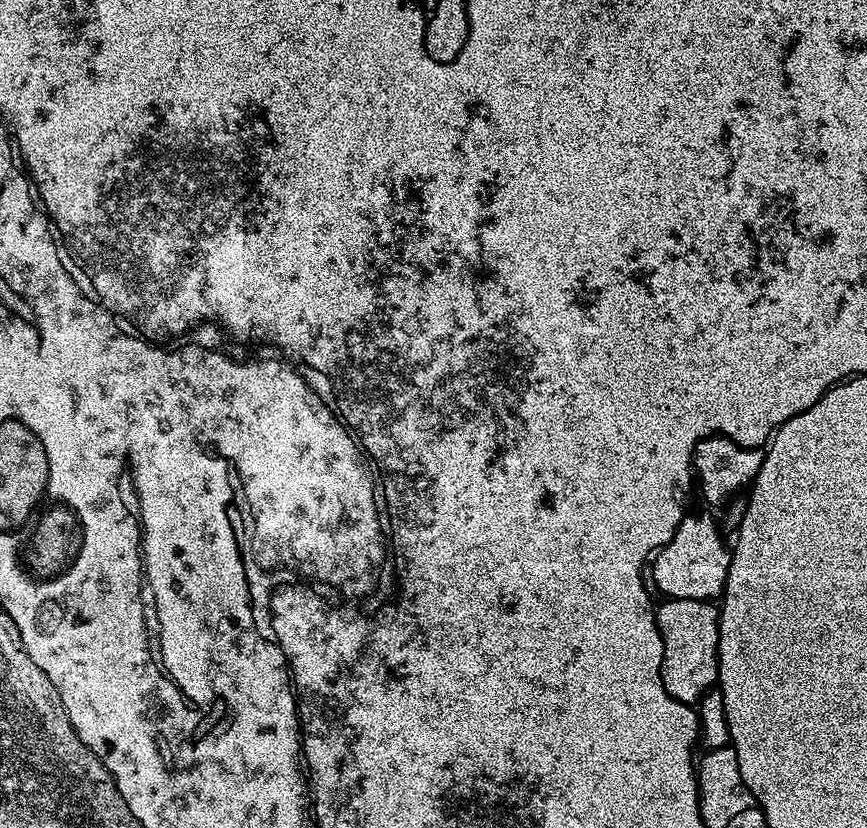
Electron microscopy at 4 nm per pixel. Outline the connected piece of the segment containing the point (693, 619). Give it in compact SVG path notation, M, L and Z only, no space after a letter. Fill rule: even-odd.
M665 599L664 605L656 608L656 625L662 634L664 661L662 662L662 682L664 688L675 700L683 704L695 705L705 692L717 683L720 674L718 642L720 641L720 610L711 600Z

